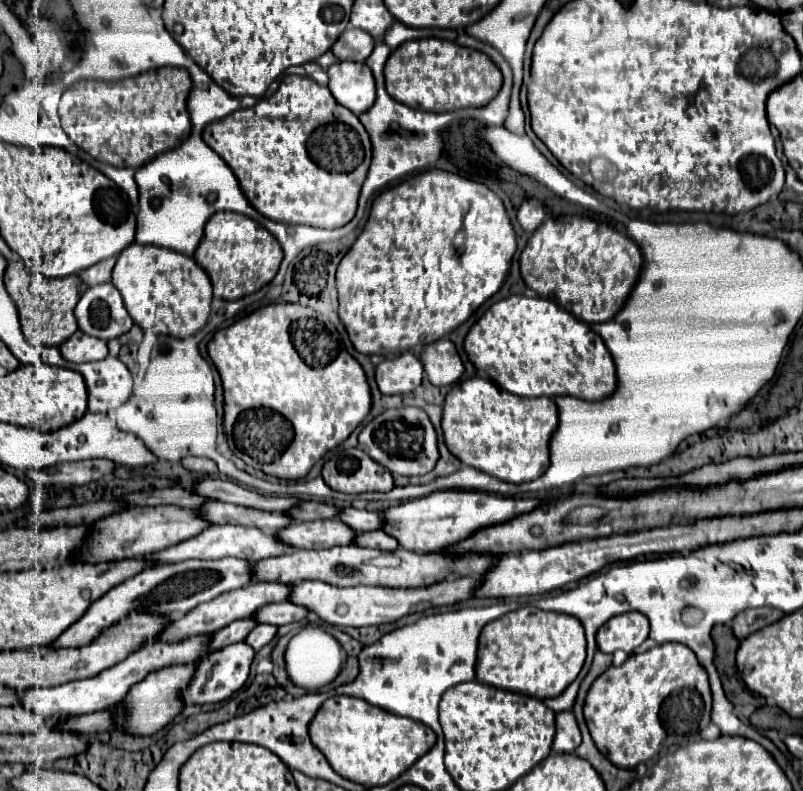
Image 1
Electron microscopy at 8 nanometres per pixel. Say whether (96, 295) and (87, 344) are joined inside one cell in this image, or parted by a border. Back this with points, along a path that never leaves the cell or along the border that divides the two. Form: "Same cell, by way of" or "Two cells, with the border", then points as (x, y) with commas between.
Two cells, with the border (79, 329), (85, 332), (85, 334), (90, 334), (93, 335), (95, 338), (102, 338), (103, 340), (107, 341)

